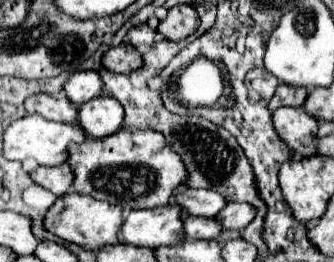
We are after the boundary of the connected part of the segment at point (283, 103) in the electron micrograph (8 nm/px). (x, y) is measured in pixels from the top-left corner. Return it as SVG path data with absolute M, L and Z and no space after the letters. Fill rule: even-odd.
M279 85L267 109L273 113L279 107L301 107L301 101L305 101L305 93L307 89L289 89L289 85Z

